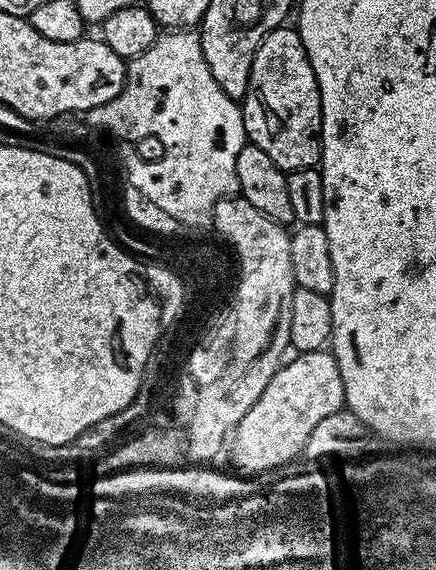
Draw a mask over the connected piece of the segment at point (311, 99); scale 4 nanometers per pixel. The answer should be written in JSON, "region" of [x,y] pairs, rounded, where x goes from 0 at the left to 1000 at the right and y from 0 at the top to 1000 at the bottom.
{"region":[[[644,44],[608,61],[578,102],[569,154],[555,175],[562,233],[576,256],[601,261],[644,300],[681,300],[725,293],[734,282],[734,158],[720,121],[702,100],[702,86],[677,46]]]}

